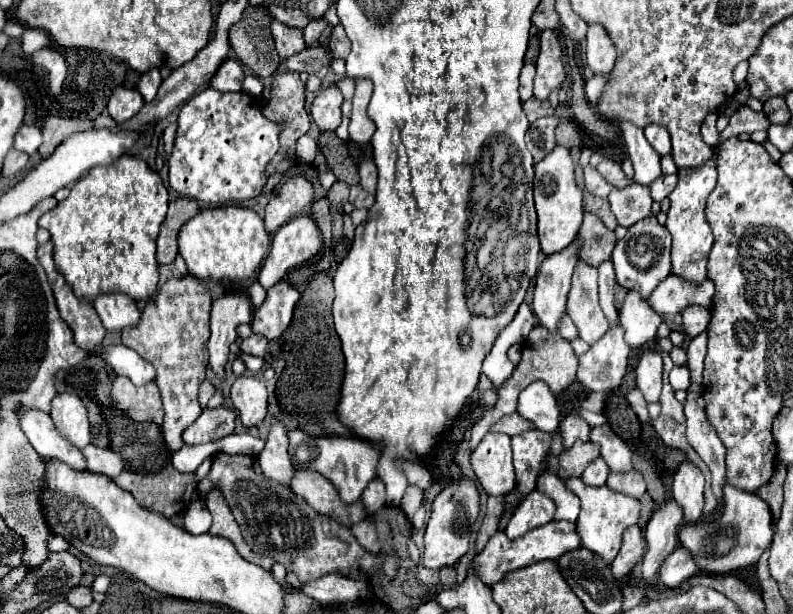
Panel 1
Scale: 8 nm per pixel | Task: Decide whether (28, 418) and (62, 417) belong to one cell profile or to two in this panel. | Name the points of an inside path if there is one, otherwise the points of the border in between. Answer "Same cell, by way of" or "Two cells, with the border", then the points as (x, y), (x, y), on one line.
Two cells, with the border (49, 414), (57, 431), (67, 441), (70, 441), (70, 444), (82, 450)

